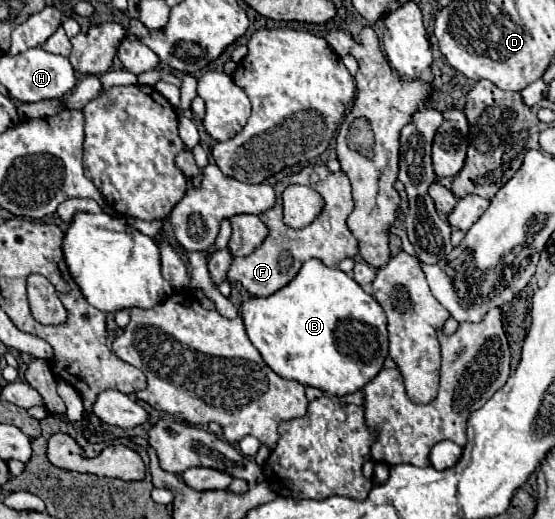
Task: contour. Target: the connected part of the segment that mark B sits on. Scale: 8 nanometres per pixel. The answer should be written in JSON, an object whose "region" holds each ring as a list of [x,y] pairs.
{"region":[[[308,259],[302,269],[298,271],[298,275],[288,283],[284,285],[282,289],[278,289],[276,293],[268,295],[268,297],[250,297],[246,299],[242,305],[240,305],[240,315],[244,319],[244,325],[246,325],[246,331],[248,331],[248,337],[250,341],[254,343],[254,347],[260,351],[262,359],[266,361],[266,365],[280,377],[284,379],[294,379],[302,385],[312,385],[312,387],[318,387],[330,395],[346,395],[346,393],[354,393],[358,389],[362,389],[372,377],[376,377],[376,373],[382,369],[384,365],[384,359],[388,357],[388,331],[386,331],[386,315],[382,311],[382,307],[378,305],[378,301],[368,295],[352,277],[348,277],[344,271],[340,271],[338,267],[328,267],[324,265],[320,259]]]}

